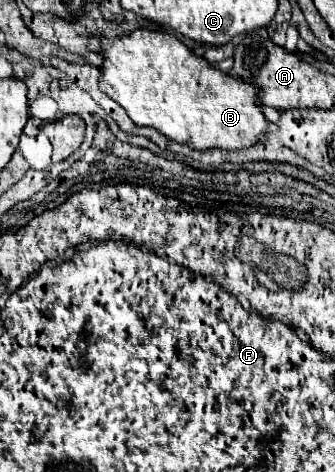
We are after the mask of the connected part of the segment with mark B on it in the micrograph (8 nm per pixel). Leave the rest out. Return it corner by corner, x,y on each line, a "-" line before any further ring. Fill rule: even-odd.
134,29
134,31
128,33
128,35
116,35
114,39
110,39
110,37
98,37
98,41
100,41
100,51
98,51
98,53
102,55
98,87
100,87
100,91
104,91
110,99
114,99
114,101
128,113
128,117
130,117
136,125
140,125
140,127
142,127
142,125
154,127
154,129
158,129
162,135
166,135
168,139
178,141
178,143
184,143
184,145
188,145
188,147
192,147
192,149
200,149
200,151
204,151
204,149
214,149
214,147
220,147
220,149
242,149
242,147
254,145
254,143
264,135
264,131
266,131
266,127
268,127
268,121
266,121
266,117
264,117
262,111
260,111
258,89
256,89
254,85
250,85
250,83
244,83
244,81
236,79
234,75
228,75
228,73
218,71
218,69
212,67
204,57
194,55
194,53
192,53
182,41
178,41
174,35
162,33
162,31
150,31
150,29

